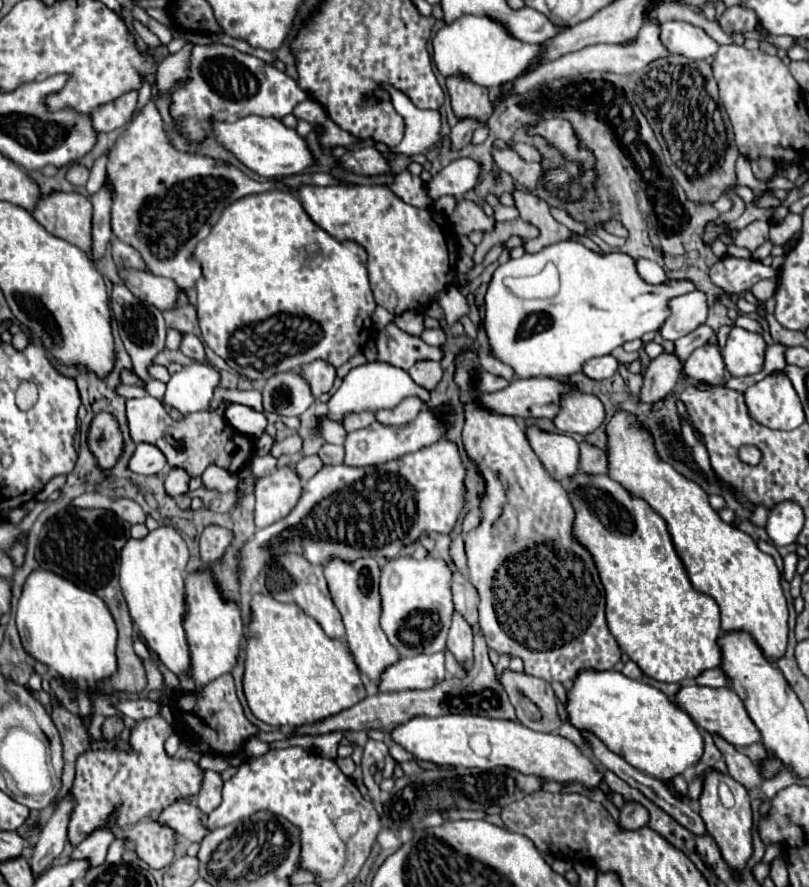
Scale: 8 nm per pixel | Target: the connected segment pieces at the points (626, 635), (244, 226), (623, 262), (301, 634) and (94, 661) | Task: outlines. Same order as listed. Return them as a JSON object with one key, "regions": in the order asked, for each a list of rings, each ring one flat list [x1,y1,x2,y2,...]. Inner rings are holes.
{"regions":[[[578,472,574,478,564,480,562,486,568,490,570,502,576,510,574,536,590,550,596,560,600,580,606,590,607,625,620,650,628,654,646,676,660,682,694,680,706,670,720,668,720,606,712,598,706,598,706,594,694,590,686,568,676,554,666,522,656,512,652,512,652,508,642,498,632,496,608,476,588,476]],[[268,190,262,194,250,194,244,196,236,202,232,202,230,206,224,208,220,220,214,224,212,232,208,234,208,238,204,238,198,246,196,246,196,260,202,266,202,276,196,282,196,290,198,290,198,320,200,320,200,330,204,336,204,342,222,358,226,360,226,364,238,372,240,376,248,376,250,380,260,380,260,378,270,378,278,372,286,372,286,370,296,370,302,368,318,358,334,364,334,366,342,366,346,364,354,354,358,354,372,332,372,312,376,308,370,284,368,284,368,274,366,274,366,250,352,240,340,242,336,238,332,238,326,230,322,230,318,224,312,222,312,218,306,214,302,202,284,190]],[[564,240,546,246,538,254,524,254,518,260,502,264,486,292,486,334,492,354,510,364,520,378,534,376,570,376,582,368,590,358,610,354,614,348,628,340,642,338,642,334,658,330,668,318,668,300,696,290,692,282,670,280,666,286,646,284,626,254,598,256,582,242],[546,262,556,264,560,270,560,292,543,298,522,298,504,286,506,276,528,274,542,268],[530,316,538,316,538,326,526,330]],[[254,594,250,600,250,624,246,642,246,670,244,692,254,716,270,726,306,726,310,722,322,722,330,714,340,714,350,706,366,698,366,688,360,678,360,670,354,662,344,640,330,638,304,610,294,604,278,602,264,594]],[[36,570,28,576,16,608,16,626,24,650,62,678,100,682,116,674,116,624,104,600,80,590,58,574]]]}

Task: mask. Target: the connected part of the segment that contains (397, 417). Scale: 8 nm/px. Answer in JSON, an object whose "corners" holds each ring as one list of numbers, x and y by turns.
{"corners":[[404,398,392,410,378,410,376,420,380,424,388,424,388,426,402,426,406,422,412,422,418,416,418,412,422,410,422,406,424,406,424,402,420,398]]}

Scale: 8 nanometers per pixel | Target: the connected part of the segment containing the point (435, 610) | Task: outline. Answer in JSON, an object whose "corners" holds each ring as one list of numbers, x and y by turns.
{"corners":[[400,556,388,560,382,568,380,624,388,640,398,648,402,658,446,650,446,636,454,614,454,600,450,590,452,576,452,566,446,560,432,556,426,556,424,560]]}

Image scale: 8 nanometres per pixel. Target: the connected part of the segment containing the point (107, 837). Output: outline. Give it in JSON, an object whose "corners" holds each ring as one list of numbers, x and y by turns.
{"corners":[[102,828,102,830,96,830,92,832,84,842,80,842,74,852,72,852,72,860,74,858,86,858,86,862,90,862,90,868,94,866,100,866,104,864,104,858,106,858,106,850,108,846,112,844,114,836,112,836,112,830,110,828]]}

